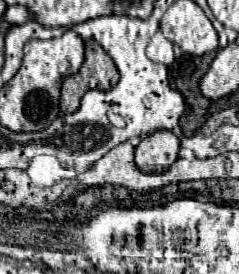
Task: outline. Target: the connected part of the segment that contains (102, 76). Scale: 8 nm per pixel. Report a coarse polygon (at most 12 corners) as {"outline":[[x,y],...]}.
{"outline":[[88,40],[84,64],[62,82],[60,110],[76,112],[84,92],[118,82],[114,60]]}

